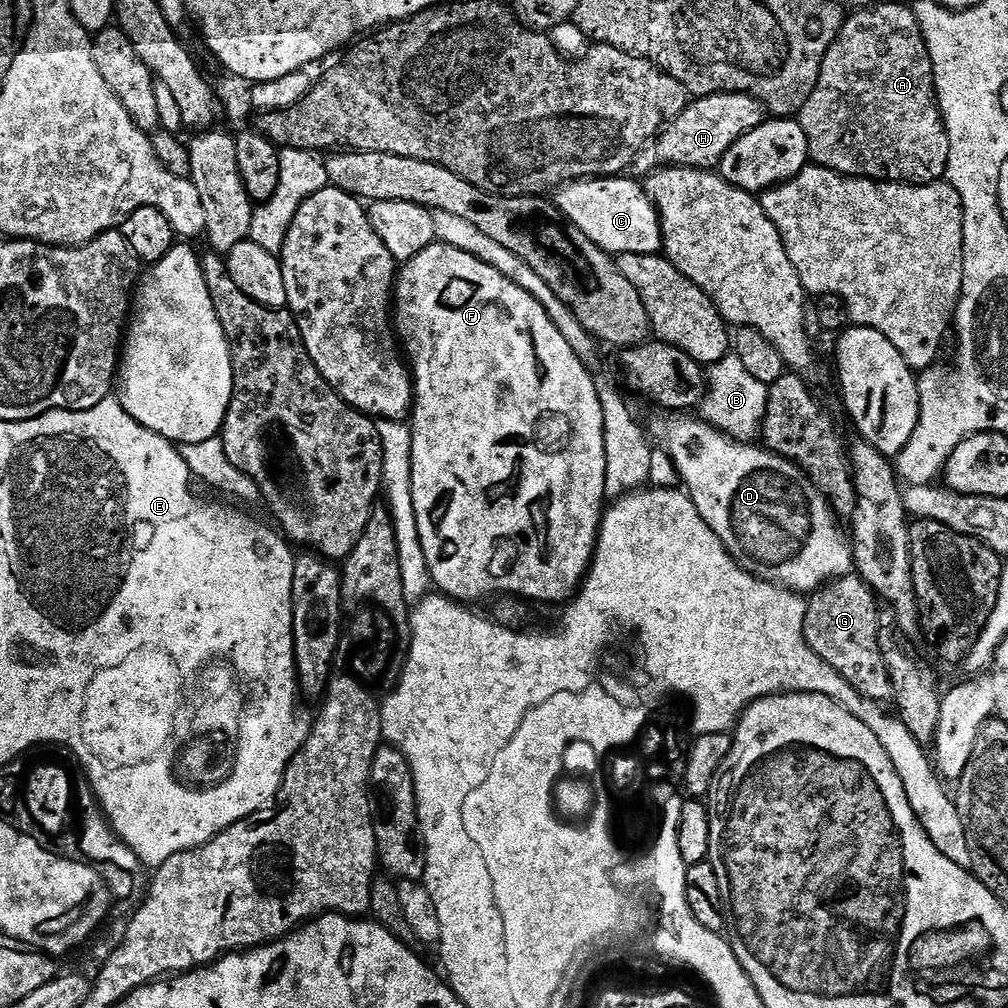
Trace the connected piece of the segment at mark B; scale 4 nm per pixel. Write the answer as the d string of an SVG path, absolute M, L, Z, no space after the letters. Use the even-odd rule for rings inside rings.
M735 354L724 356L719 362L707 369L708 391L698 412L704 423L724 432L731 440L752 442L761 435L764 415L768 409L769 385L758 382L750 370Z

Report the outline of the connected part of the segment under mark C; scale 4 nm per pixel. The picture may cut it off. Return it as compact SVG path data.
M623 175L611 178L593 178L590 180L573 180L555 193L554 204L559 215L567 223L573 224L582 234L598 245L603 252L619 258L622 254L646 254L655 256L664 247L664 231L660 228L660 214L656 203L648 197L645 185L636 180L624 180Z

